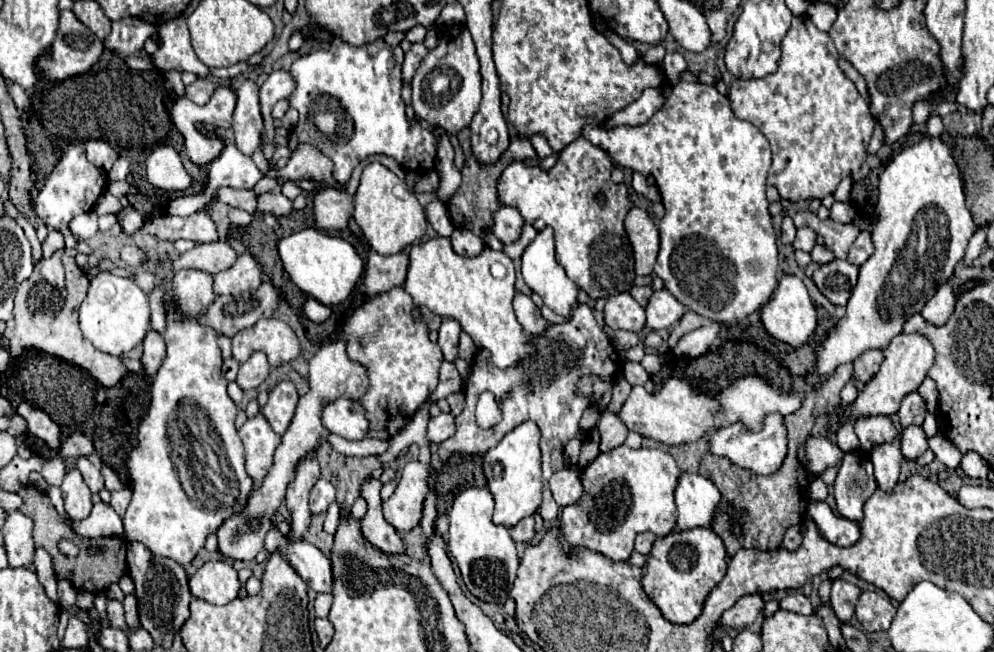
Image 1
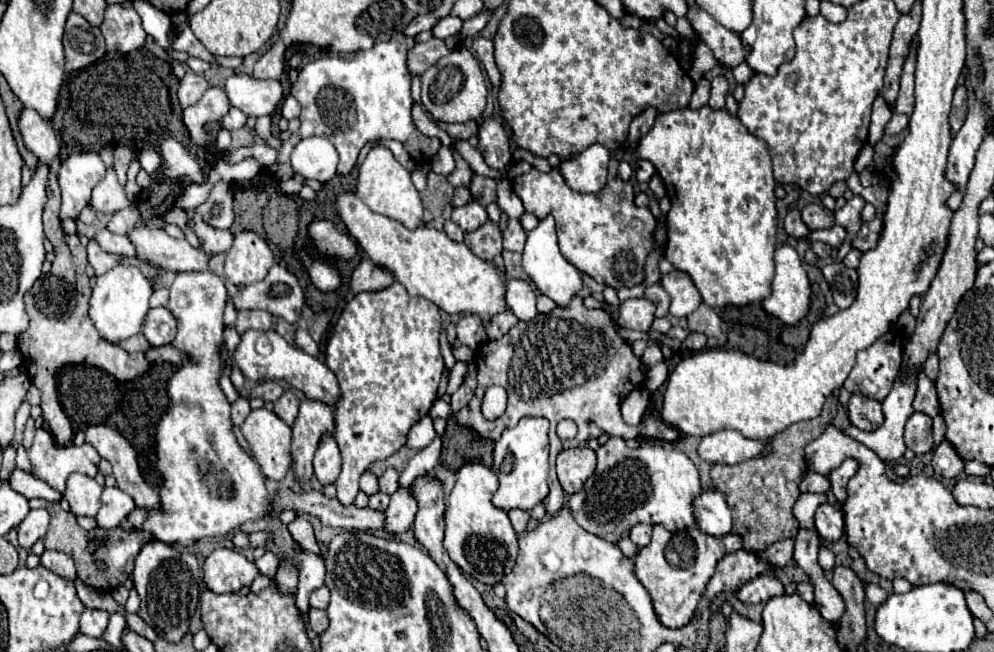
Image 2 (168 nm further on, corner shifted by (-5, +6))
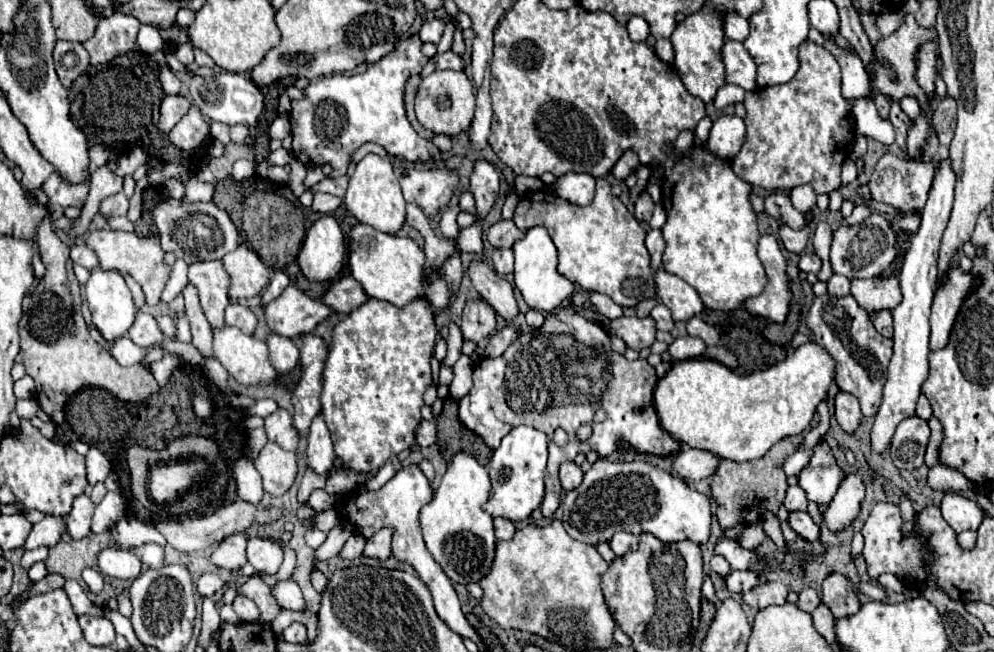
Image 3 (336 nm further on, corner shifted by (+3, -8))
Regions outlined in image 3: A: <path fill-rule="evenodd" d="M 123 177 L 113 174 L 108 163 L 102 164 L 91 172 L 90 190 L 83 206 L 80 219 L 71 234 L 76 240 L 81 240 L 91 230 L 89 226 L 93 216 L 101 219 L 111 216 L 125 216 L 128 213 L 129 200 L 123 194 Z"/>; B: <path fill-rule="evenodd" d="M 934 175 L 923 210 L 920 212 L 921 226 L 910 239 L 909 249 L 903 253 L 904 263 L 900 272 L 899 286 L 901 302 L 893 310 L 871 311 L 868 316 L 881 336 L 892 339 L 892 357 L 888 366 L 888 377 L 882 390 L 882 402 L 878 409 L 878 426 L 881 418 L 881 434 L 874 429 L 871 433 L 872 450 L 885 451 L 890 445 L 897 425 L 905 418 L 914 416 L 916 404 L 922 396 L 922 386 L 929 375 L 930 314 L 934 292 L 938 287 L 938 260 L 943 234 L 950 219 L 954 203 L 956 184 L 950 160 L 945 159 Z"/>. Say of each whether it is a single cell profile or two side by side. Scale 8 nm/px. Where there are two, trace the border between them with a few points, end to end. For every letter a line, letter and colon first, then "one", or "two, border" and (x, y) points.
A: two, border (121, 191), (107, 195), (100, 200), (97, 210), (98, 215)
B: two, border (890, 310), (893, 327), (892, 338)

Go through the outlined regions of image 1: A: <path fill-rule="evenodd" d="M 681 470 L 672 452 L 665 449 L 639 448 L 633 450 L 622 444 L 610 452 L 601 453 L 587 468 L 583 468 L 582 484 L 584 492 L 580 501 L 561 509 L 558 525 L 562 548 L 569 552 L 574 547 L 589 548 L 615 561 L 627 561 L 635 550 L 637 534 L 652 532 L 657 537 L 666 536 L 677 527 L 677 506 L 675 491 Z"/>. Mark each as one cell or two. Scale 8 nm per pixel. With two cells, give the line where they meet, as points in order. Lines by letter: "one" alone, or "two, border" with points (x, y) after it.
A: one

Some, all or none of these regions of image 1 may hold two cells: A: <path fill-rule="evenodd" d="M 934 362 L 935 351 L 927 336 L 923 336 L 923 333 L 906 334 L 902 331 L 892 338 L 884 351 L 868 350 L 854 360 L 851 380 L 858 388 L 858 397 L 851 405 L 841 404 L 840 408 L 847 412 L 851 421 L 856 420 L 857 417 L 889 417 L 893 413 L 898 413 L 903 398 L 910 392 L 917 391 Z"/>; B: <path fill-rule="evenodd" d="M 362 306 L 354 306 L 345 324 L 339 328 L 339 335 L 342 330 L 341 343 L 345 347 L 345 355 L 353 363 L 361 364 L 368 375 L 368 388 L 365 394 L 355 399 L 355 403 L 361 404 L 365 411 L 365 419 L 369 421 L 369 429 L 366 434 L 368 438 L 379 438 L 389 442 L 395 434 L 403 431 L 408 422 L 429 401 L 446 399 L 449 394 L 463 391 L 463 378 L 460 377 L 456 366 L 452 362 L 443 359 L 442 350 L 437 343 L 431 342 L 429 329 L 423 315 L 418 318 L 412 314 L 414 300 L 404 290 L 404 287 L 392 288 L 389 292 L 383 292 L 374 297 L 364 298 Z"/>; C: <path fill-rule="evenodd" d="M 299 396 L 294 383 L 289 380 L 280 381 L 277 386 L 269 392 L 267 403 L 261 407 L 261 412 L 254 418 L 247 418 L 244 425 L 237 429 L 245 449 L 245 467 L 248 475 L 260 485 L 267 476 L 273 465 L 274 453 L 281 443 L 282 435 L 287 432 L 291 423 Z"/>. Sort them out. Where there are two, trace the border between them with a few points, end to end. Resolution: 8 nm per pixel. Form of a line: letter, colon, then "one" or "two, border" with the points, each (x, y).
A: two, border (883, 351), (883, 359), (879, 369), (859, 391)
B: two, border (443, 359), (439, 365), (437, 385), (427, 396), (426, 399), (428, 401)
C: two, border (260, 413), (265, 417), (269, 425), (281, 435)

